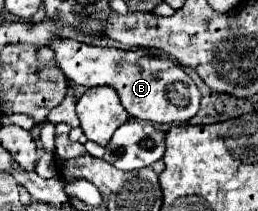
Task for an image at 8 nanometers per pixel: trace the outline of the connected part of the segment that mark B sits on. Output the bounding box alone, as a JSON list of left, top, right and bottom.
[48,39,200,123]

